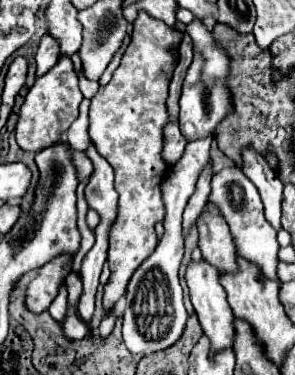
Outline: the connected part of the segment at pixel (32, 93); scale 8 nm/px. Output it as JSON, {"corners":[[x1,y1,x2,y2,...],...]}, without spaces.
{"corners":[[44,34,42,42,38,46,38,52,36,52,38,78,36,78,34,86,28,90,26,100,18,114,20,118,18,118,18,126,16,126,16,140,22,150,40,152,40,150,48,148,52,142,60,142,62,134,78,118,78,106,82,102,82,92,78,88,78,76,76,76,70,56,60,56,60,60,58,60,58,56,60,56,60,48,58,48,56,38,54,36,50,38,50,34]]}

